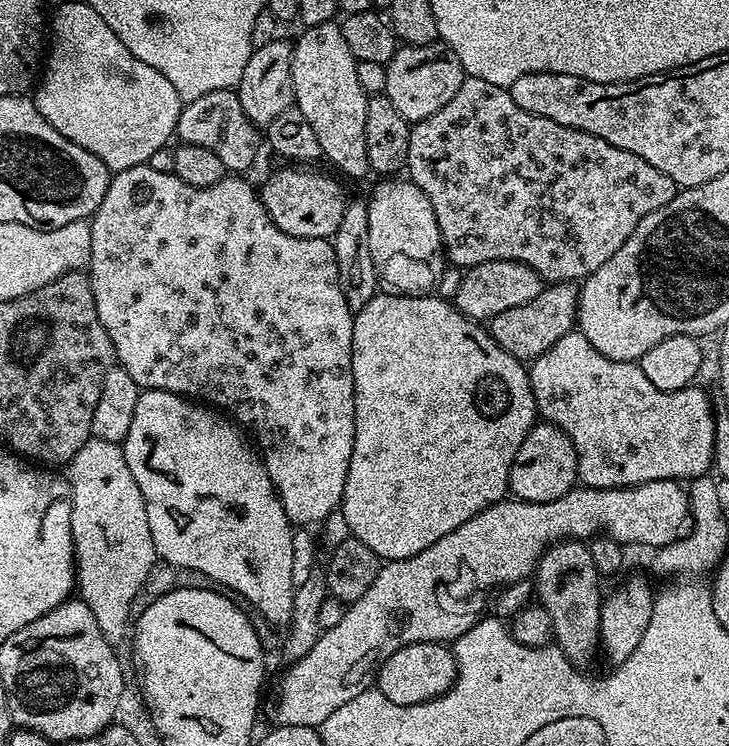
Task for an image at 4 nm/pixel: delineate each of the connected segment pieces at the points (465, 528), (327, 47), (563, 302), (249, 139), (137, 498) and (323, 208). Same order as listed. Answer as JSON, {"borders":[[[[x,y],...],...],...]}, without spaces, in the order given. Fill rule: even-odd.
{"borders":[[[[655,480],[654,482],[646,482],[638,484],[635,488],[585,488],[577,486],[572,491],[562,494],[562,498],[554,498],[550,502],[526,502],[515,498],[505,498],[497,504],[491,504],[486,510],[482,510],[478,514],[474,514],[474,518],[470,518],[466,522],[462,522],[462,526],[458,526],[458,530],[450,530],[450,534],[446,534],[446,538],[438,538],[438,542],[434,542],[434,546],[426,546],[426,550],[422,550],[418,554],[414,554],[410,558],[402,558],[401,560],[389,560],[381,563],[378,570],[378,578],[374,578],[374,582],[370,586],[370,590],[366,590],[366,594],[362,594],[362,598],[358,598],[354,603],[345,607],[342,614],[342,622],[338,622],[338,626],[330,626],[323,629],[317,642],[310,649],[305,657],[294,663],[291,663],[284,672],[284,677],[280,680],[280,689],[276,692],[276,720],[277,725],[289,724],[290,726],[310,726],[319,729],[322,722],[326,722],[326,718],[330,718],[330,714],[334,714],[334,710],[338,710],[338,706],[343,706],[345,702],[350,702],[350,698],[358,698],[358,694],[362,694],[368,688],[373,687],[374,677],[380,668],[386,662],[386,658],[390,658],[390,654],[394,654],[398,650],[402,650],[402,646],[414,646],[415,644],[444,644],[445,642],[455,642],[459,636],[466,634],[466,630],[470,630],[478,619],[478,613],[472,608],[460,608],[460,604],[456,600],[448,597],[448,587],[456,584],[459,580],[469,580],[472,584],[477,584],[480,588],[494,588],[500,590],[505,585],[518,583],[520,580],[529,579],[535,573],[536,563],[543,558],[545,552],[553,544],[559,544],[562,540],[578,540],[581,542],[591,541],[593,538],[599,537],[601,534],[607,534],[611,539],[616,540],[625,546],[631,544],[645,544],[649,550],[655,550],[666,546],[670,542],[680,540],[687,536],[688,531],[692,528],[692,508],[688,505],[687,491],[675,480]]],[[[339,23],[319,24],[313,28],[304,28],[301,33],[292,44],[295,107],[306,114],[306,122],[310,122],[310,127],[314,129],[321,157],[325,161],[328,159],[341,177],[369,175],[366,158],[368,95],[362,86],[358,86],[357,58],[347,46]]],[[[575,283],[548,284],[533,298],[526,302],[526,306],[514,306],[514,310],[502,310],[490,321],[490,331],[494,342],[506,350],[516,360],[531,362],[538,359],[558,338],[562,338],[568,332],[577,327],[576,323],[576,302],[578,299],[578,288]]],[[[214,90],[214,94],[202,94],[202,98],[187,101],[180,110],[176,136],[180,144],[210,150],[210,154],[219,158],[224,169],[232,174],[244,174],[255,162],[260,144],[262,148],[261,129],[250,122],[250,118],[246,118],[246,110],[242,110],[242,102],[232,90]]],[[[89,438],[67,465],[66,479],[72,487],[70,530],[78,569],[78,596],[90,606],[98,630],[102,630],[109,642],[117,642],[129,635],[132,599],[142,582],[146,582],[146,574],[150,574],[158,562],[154,538],[150,534],[150,518],[146,518],[146,502],[142,490],[138,490],[138,482],[134,482],[134,474],[130,474],[130,466],[126,466],[123,447],[114,442]]],[[[304,166],[280,167],[284,168],[278,169],[258,188],[260,200],[274,226],[294,238],[331,238],[342,223],[346,203],[344,188],[339,184],[341,181],[335,175],[327,176],[324,172],[307,172]]]]}

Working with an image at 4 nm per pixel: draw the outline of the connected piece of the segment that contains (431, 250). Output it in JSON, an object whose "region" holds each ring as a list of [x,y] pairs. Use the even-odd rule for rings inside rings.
{"region":[[[386,178],[375,186],[367,199],[370,254],[379,287],[394,296],[424,296],[435,291],[446,257],[438,230],[437,216],[430,200],[411,179]]]}

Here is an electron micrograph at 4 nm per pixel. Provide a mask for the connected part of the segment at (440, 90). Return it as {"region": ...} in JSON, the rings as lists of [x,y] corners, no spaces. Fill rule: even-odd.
{"region":[[[437,42],[426,46],[406,44],[397,47],[393,57],[386,65],[386,90],[384,95],[394,102],[398,114],[409,122],[425,120],[430,114],[438,114],[450,98],[454,98],[458,86],[462,86],[465,78],[464,68],[447,44]]]}

